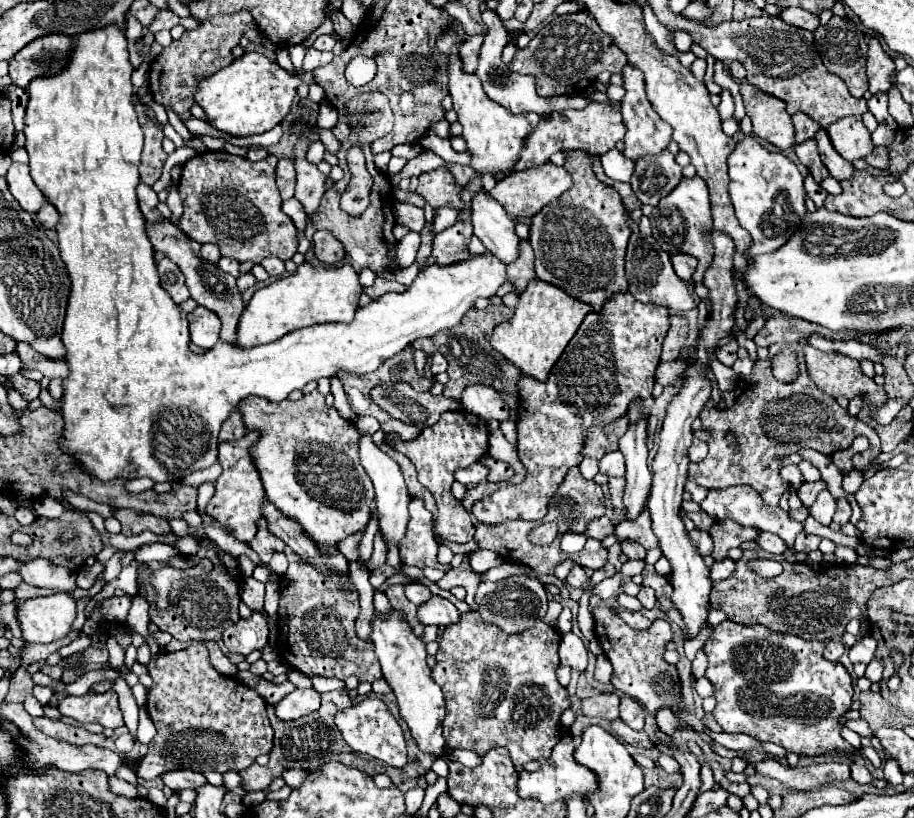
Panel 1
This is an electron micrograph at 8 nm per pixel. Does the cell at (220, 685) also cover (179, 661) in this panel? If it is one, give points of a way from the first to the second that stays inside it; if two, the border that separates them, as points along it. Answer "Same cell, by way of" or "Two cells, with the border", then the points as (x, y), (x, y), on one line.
Same cell, by way of (187, 680)

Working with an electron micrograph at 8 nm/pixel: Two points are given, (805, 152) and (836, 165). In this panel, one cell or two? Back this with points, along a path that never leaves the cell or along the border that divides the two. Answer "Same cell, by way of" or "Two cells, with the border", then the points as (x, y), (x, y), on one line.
Two cells, with the border (814, 139), (815, 142), (817, 142), (817, 150), (819, 156), (821, 157), (821, 162), (823, 162), (825, 168), (828, 170), (829, 176)

